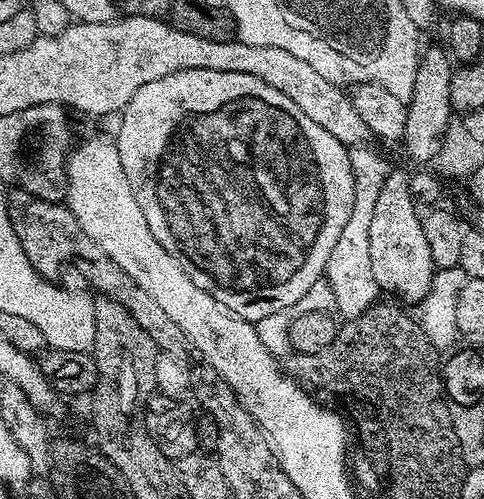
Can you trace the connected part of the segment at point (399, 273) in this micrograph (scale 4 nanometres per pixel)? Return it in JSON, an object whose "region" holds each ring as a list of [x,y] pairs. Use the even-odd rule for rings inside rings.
{"region":[[[393,169],[386,176],[386,184],[382,184],[382,192],[378,192],[378,200],[374,204],[374,217],[370,219],[370,272],[374,272],[377,291],[393,294],[404,302],[418,304],[427,296],[432,287],[432,276],[437,266],[430,256],[430,244],[426,244],[424,229],[420,223],[422,214],[410,196],[408,187],[409,175]]]}

